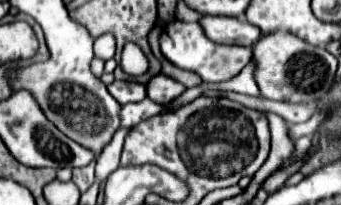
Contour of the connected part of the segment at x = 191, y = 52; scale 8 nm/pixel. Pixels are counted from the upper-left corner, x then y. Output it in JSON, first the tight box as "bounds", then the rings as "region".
{"bounds":[158,19,252,81],"region":[[[180,19],[168,21],[164,25],[164,31],[158,39],[162,55],[174,63],[180,69],[188,69],[194,71],[202,77],[202,81],[228,81],[232,77],[236,77],[252,59],[252,47],[234,47],[234,45],[218,45],[214,41],[210,41],[202,29],[200,23],[186,23]]]}

